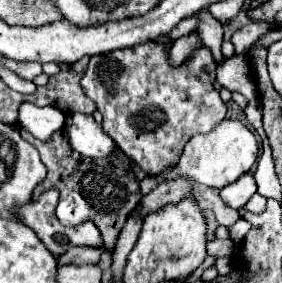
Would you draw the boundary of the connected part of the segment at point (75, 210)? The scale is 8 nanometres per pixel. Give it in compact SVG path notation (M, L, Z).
M20 128L20 136L26 142L30 142L32 146L36 146L36 150L40 152L40 158L48 170L44 182L36 186L34 198L38 198L48 188L60 190L58 220L64 222L66 226L76 226L76 224L82 224L86 220L92 220L96 224L96 228L100 230L100 236L104 240L104 248L112 250L126 218L130 216L130 212L134 210L134 206L142 198L138 182L134 180L134 174L132 174L128 162L124 162L122 156L110 156L106 160L80 158L80 154L76 154L70 148L66 134L62 134L62 130L54 132L48 142L34 138L24 128Z

